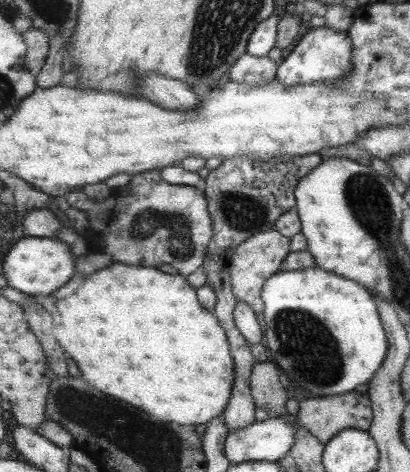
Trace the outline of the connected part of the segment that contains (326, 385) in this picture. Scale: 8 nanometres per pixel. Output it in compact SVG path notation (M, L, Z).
M319 267L272 274L264 283L262 300L263 338L269 348L269 360L293 382L313 392L313 396L331 397L353 391L355 386L371 380L384 364L388 350L385 330L371 292L360 283Z

